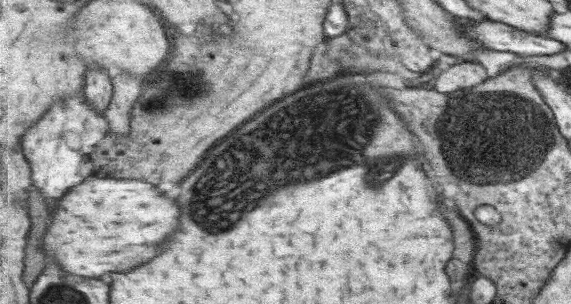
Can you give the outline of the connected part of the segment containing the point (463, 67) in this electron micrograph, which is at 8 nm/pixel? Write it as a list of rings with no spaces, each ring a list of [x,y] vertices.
[[[459,61],[451,69],[438,75],[434,88],[441,93],[451,93],[457,90],[474,88],[489,79],[487,69],[481,63],[473,61]]]

